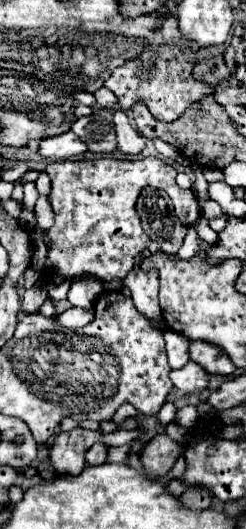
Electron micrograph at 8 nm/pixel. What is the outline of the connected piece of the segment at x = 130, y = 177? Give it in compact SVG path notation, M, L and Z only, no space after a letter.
M161 158L55 160L47 164L45 172L51 178L49 202L55 210L55 224L47 232L53 242L47 254L47 278L53 274L65 278L89 274L99 280L125 278L133 268L133 256L147 250L151 244L135 212L137 196L145 186L165 190L173 200L177 218L185 226L193 226L201 216L195 194L177 186L177 170Z

